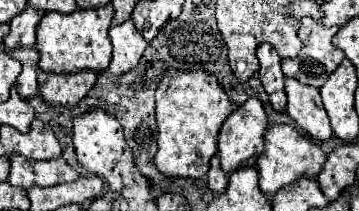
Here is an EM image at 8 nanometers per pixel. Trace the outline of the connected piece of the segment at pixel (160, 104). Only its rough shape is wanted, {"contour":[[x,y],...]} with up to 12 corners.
{"contour":[[207,71],[155,91],[167,177],[201,179],[235,105]]}

